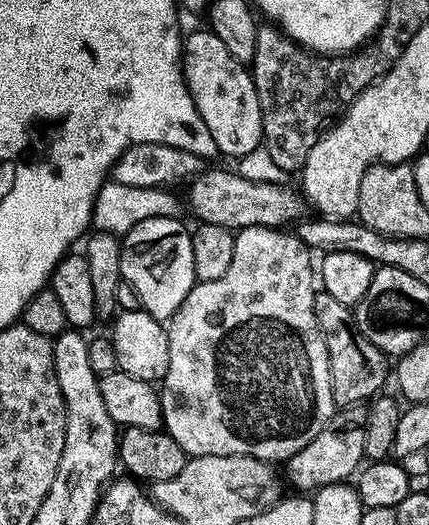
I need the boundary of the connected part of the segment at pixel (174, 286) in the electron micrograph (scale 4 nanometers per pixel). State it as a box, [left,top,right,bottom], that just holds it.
[121,218,196,320]

